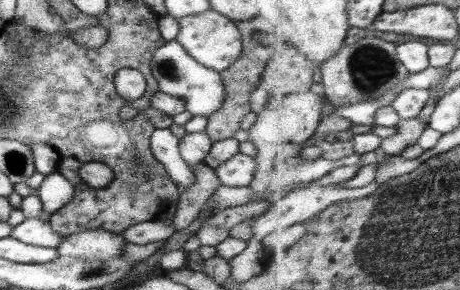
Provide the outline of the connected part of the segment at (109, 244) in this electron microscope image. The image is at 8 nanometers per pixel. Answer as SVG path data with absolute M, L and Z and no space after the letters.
M100 228L88 229L72 234L56 248L59 256L70 256L80 260L108 260L114 256L123 256L122 247L126 241L118 233Z

